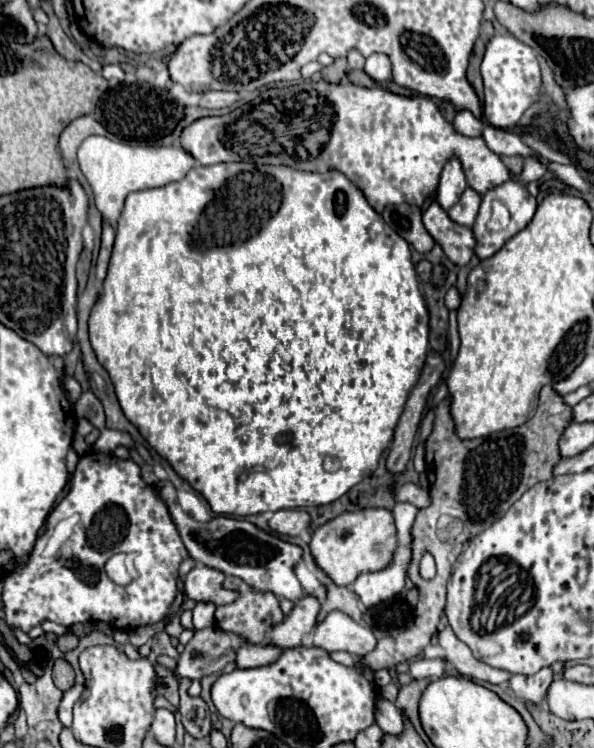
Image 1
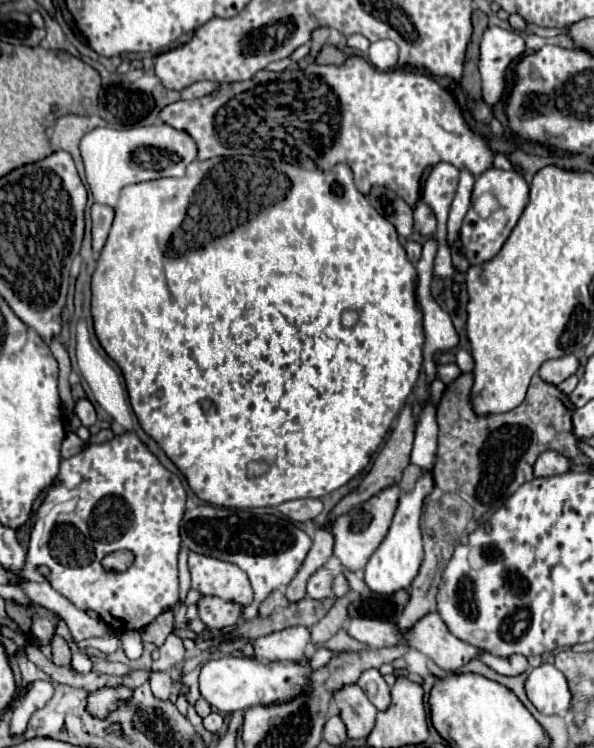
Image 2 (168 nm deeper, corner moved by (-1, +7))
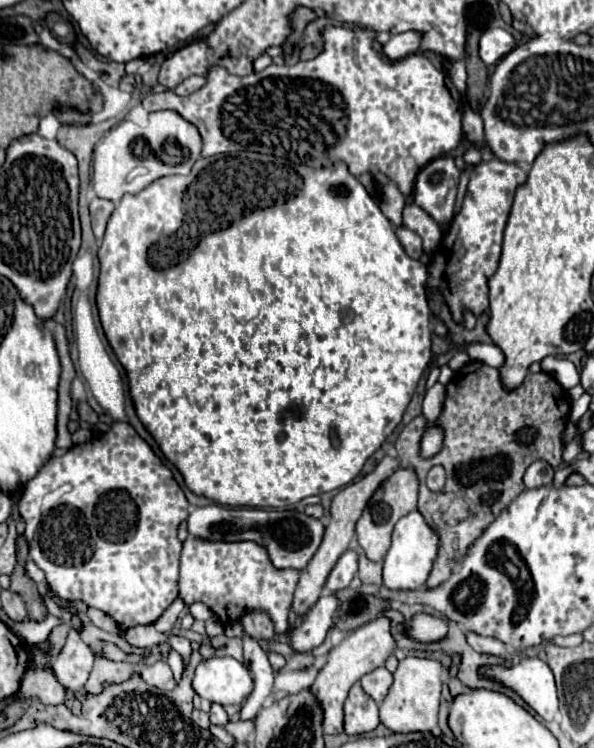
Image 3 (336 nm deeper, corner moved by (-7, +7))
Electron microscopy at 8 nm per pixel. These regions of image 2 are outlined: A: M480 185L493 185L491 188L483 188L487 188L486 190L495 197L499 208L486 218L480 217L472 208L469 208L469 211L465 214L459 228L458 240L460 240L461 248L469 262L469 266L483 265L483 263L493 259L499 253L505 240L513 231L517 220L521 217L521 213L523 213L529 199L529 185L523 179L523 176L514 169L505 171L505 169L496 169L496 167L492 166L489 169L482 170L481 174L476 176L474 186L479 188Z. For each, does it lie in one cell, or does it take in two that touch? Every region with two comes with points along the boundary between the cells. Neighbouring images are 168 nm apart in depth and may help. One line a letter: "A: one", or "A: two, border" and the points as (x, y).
A: one

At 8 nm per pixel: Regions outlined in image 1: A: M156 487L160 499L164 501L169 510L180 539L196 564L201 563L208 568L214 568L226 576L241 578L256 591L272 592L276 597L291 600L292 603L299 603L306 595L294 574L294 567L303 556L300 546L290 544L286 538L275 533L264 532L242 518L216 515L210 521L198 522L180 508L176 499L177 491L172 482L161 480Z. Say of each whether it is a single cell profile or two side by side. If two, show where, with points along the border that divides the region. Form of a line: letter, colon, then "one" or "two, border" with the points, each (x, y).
A: one

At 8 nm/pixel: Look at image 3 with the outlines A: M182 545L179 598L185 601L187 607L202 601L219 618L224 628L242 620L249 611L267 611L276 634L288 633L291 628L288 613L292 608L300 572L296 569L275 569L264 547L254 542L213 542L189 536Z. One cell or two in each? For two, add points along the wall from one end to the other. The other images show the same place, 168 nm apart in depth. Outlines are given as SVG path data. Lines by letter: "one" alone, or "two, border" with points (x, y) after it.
A: one

